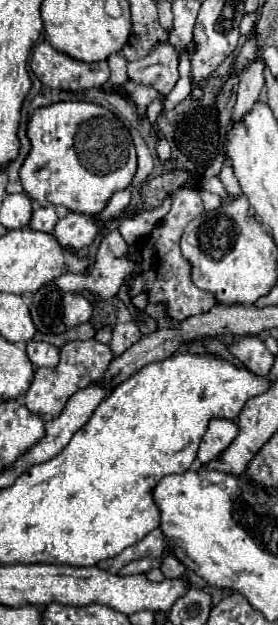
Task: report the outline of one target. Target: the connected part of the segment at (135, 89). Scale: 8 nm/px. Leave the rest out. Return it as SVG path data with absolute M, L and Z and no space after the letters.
M131 80L123 82L119 88L127 92L129 100L137 106L137 114L139 114L141 118L145 118L145 110L147 110L147 106L149 106L153 100L157 100L157 98L159 98L159 100L165 100L165 98L167 98L167 96L159 96L159 92L155 92L155 88L145 86L145 84L135 84L135 82L131 82Z

